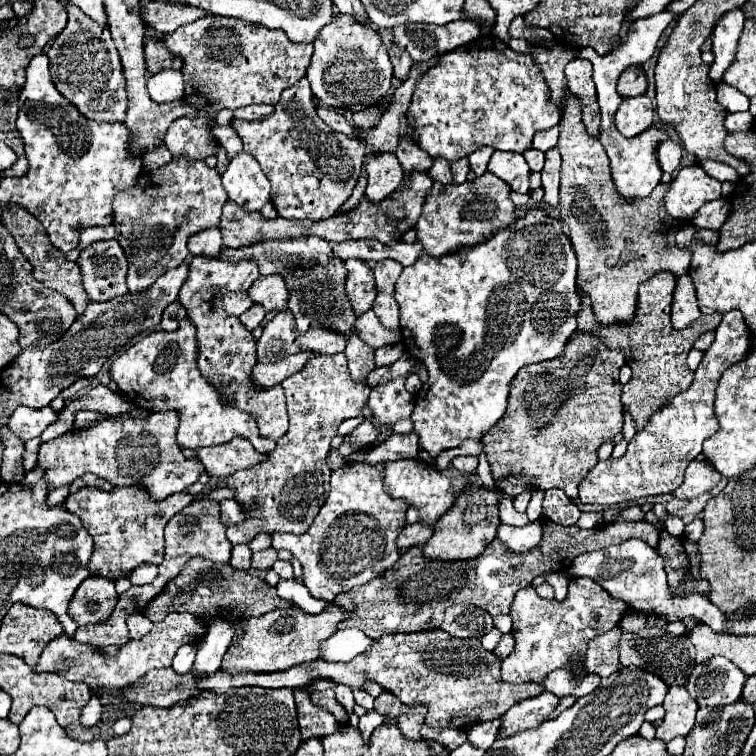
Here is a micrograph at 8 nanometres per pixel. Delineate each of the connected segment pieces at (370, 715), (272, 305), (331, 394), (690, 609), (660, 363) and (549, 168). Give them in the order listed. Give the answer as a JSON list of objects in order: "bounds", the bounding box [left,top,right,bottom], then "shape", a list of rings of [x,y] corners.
[{"bounds":[358,711,386,741],"shape":[[[368,711],[364,717],[360,717],[358,729],[360,729],[360,733],[362,733],[362,739],[368,741],[368,739],[370,739],[370,733],[372,733],[378,725],[382,725],[384,721],[386,721],[386,717],[380,715],[380,713],[376,713],[376,711]]]},{"bounds":[248,277,288,311],"shape":[[[258,277],[248,291],[250,299],[262,305],[266,311],[288,309],[288,289],[282,277]]]},{"bounds":[226,355,370,543],"shape":[[[318,355],[306,363],[306,369],[302,373],[294,373],[294,377],[288,377],[282,381],[282,387],[286,391],[286,405],[288,405],[288,419],[290,427],[282,439],[276,441],[276,449],[270,453],[270,457],[244,471],[236,471],[234,475],[228,477],[228,487],[236,491],[236,501],[242,505],[242,511],[250,517],[250,521],[244,521],[242,525],[232,525],[228,527],[226,535],[230,543],[248,543],[254,539],[254,535],[266,531],[266,533],[294,533],[300,535],[304,533],[312,519],[318,515],[320,507],[328,499],[330,493],[330,469],[326,465],[326,457],[330,447],[330,441],[336,437],[336,431],[342,421],[350,417],[358,417],[362,409],[368,403],[370,395],[370,385],[368,383],[356,383],[350,377],[346,357],[344,355]]]},{"bounds":[570,539,726,633],"shape":[[[628,539],[620,545],[612,545],[610,549],[584,553],[574,559],[574,563],[570,567],[570,575],[594,579],[612,597],[622,599],[624,603],[628,603],[628,607],[632,607],[636,611],[666,617],[668,623],[684,621],[686,617],[694,617],[694,619],[710,625],[714,631],[724,633],[724,625],[726,625],[724,613],[708,597],[702,597],[698,591],[688,591],[686,595],[672,593],[672,589],[668,587],[662,557],[656,553],[656,549],[652,549],[642,539]]]},{"bounds":[576,271,722,429],"shape":[[[660,271],[648,281],[644,281],[638,291],[638,305],[636,305],[634,319],[624,325],[608,325],[608,327],[600,325],[594,317],[588,295],[582,295],[580,311],[576,317],[578,333],[594,333],[602,337],[610,347],[620,349],[626,355],[626,361],[632,369],[632,379],[622,389],[622,403],[632,413],[636,421],[636,429],[642,429],[650,419],[650,415],[656,409],[660,409],[672,395],[678,395],[692,385],[694,371],[688,369],[686,355],[694,347],[700,335],[704,335],[706,331],[714,331],[722,321],[720,313],[702,315],[698,321],[690,323],[690,327],[676,331],[670,321],[674,285],[676,285],[676,277],[670,271]]]},{"bounds":[542,147,560,209],"shape":[[[552,147],[546,151],[546,165],[542,169],[542,187],[544,187],[544,205],[548,209],[558,205],[558,187],[560,187],[560,151]]]}]

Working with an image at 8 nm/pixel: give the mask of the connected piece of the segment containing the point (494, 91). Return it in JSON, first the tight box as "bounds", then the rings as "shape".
{"bounds":[408,35,560,161],"shape":[[[480,35],[480,39],[474,43],[462,45],[450,51],[446,57],[440,57],[438,63],[416,81],[408,119],[414,121],[420,149],[424,149],[430,157],[458,161],[486,145],[502,151],[524,153],[532,145],[534,133],[560,123],[560,113],[550,101],[550,91],[542,79],[542,71],[530,55],[512,51],[494,35]]]}

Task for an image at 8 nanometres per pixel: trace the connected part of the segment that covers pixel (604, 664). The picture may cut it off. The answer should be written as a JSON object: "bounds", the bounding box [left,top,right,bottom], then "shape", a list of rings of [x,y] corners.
{"bounds":[584,627,622,677],"shape":[[[614,627],[588,643],[588,653],[584,659],[584,673],[608,677],[618,669],[618,639],[622,629]]]}

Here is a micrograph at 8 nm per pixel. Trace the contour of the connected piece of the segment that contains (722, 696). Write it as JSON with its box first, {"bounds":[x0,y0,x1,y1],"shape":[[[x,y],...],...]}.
{"bounds":[686,657,746,707],"shape":[[[712,657],[692,669],[686,689],[698,701],[698,705],[718,707],[734,703],[742,695],[746,675],[726,657]]]}

